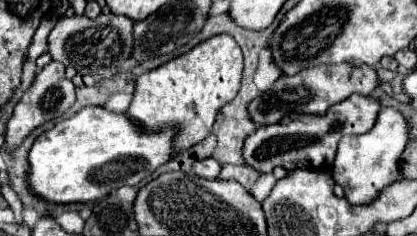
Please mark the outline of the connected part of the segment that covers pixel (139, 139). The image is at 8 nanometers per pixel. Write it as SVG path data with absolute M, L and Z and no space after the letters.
M88 106L76 112L72 118L60 120L56 126L42 132L30 152L28 152L28 174L26 184L28 190L50 202L50 204L72 204L72 202L94 202L106 198L116 192L124 184L140 184L146 176L150 176L158 166L168 162L176 152L170 148L172 130L162 130L158 134L144 132L138 124L134 124L126 114L108 112L100 106Z

